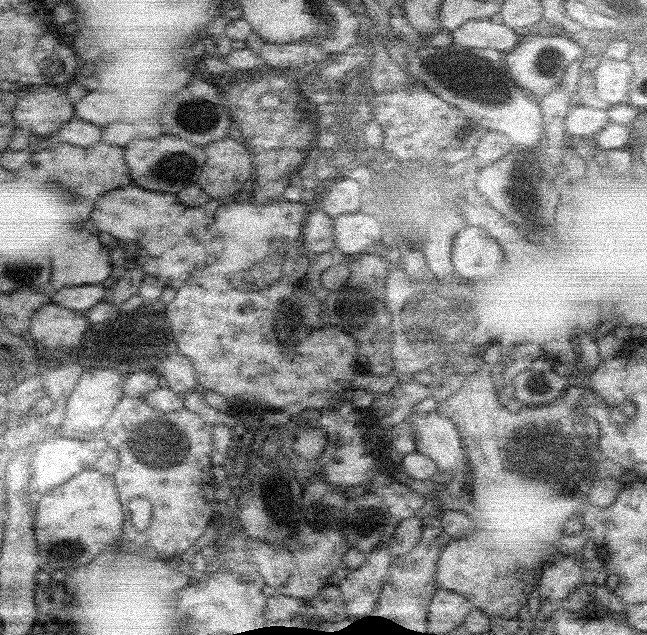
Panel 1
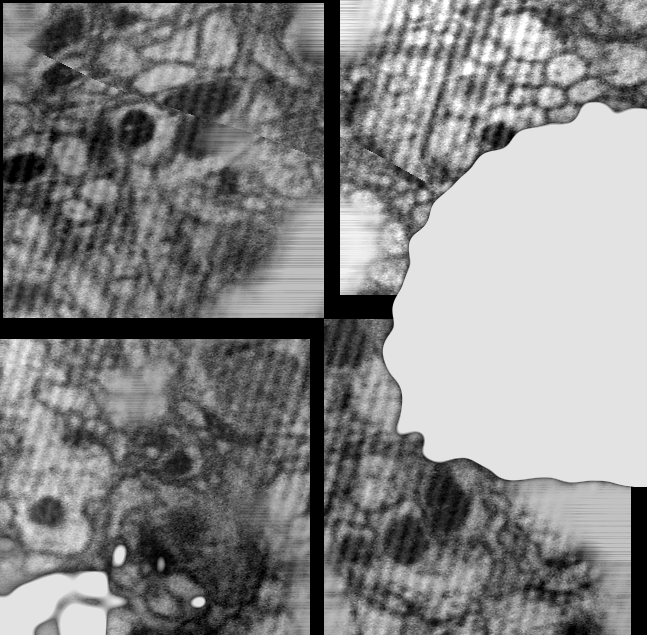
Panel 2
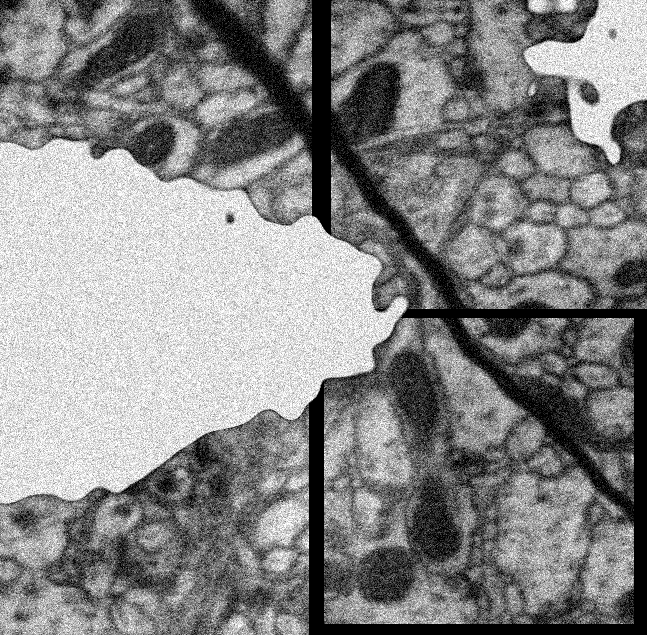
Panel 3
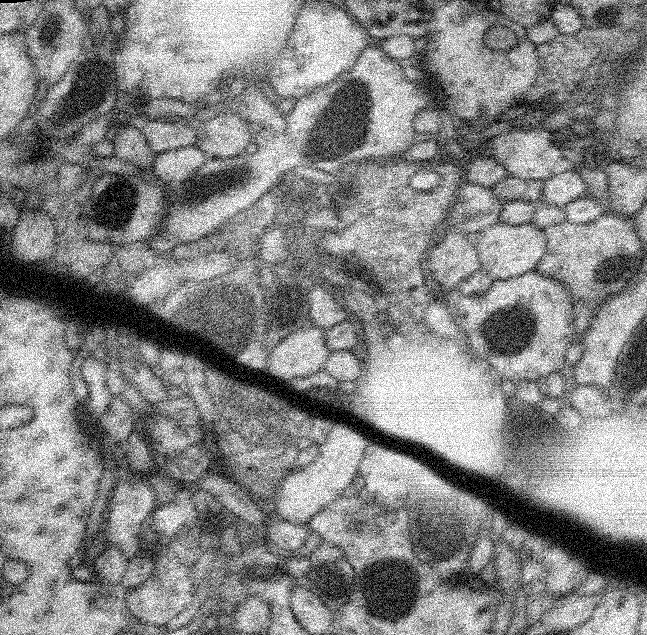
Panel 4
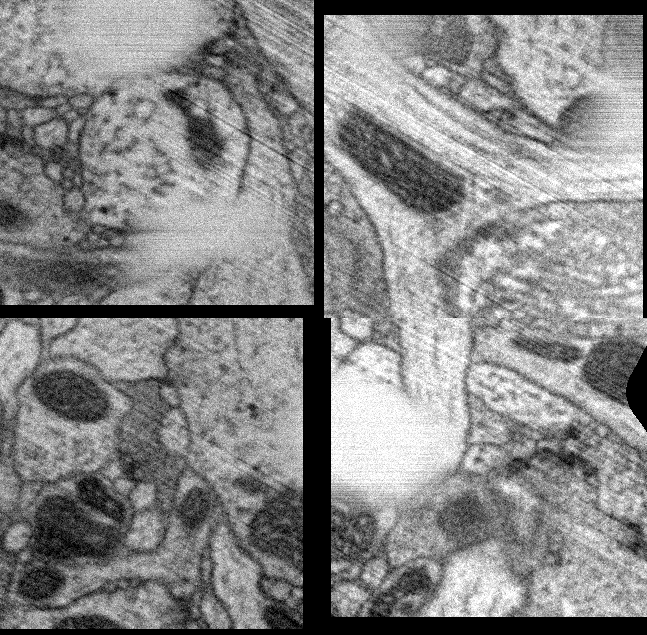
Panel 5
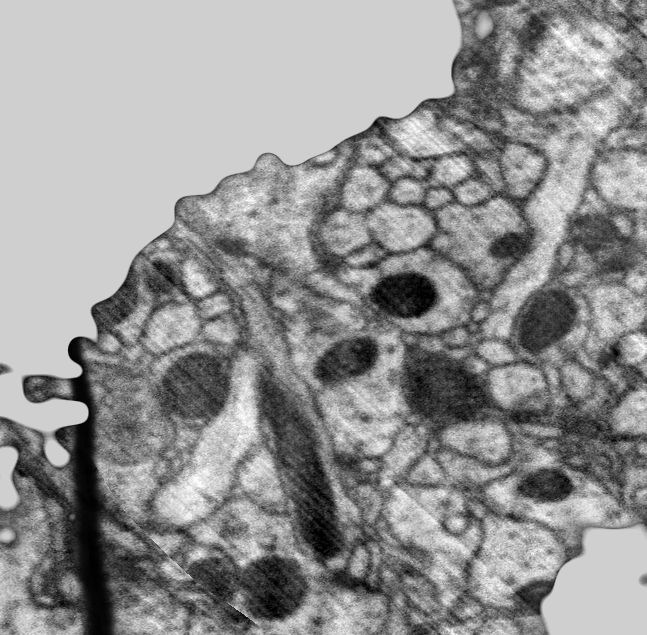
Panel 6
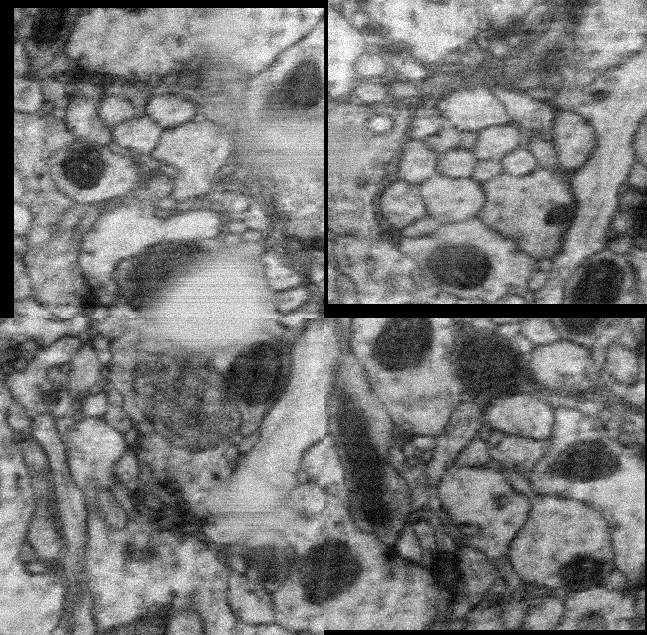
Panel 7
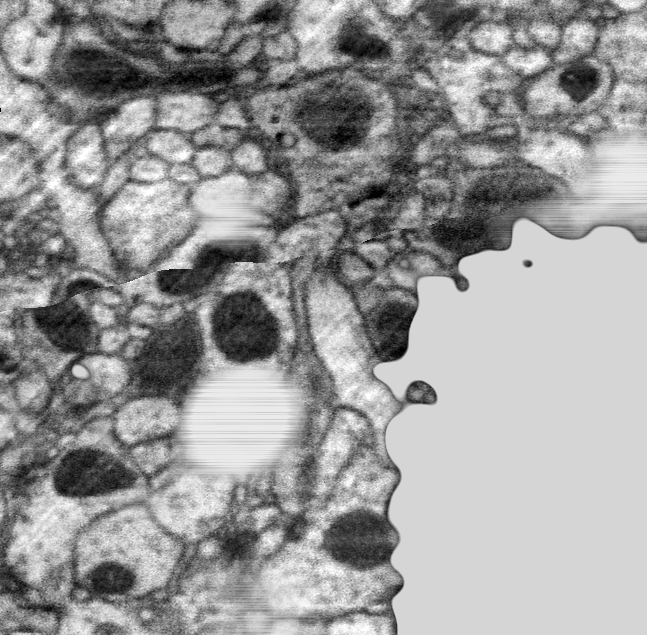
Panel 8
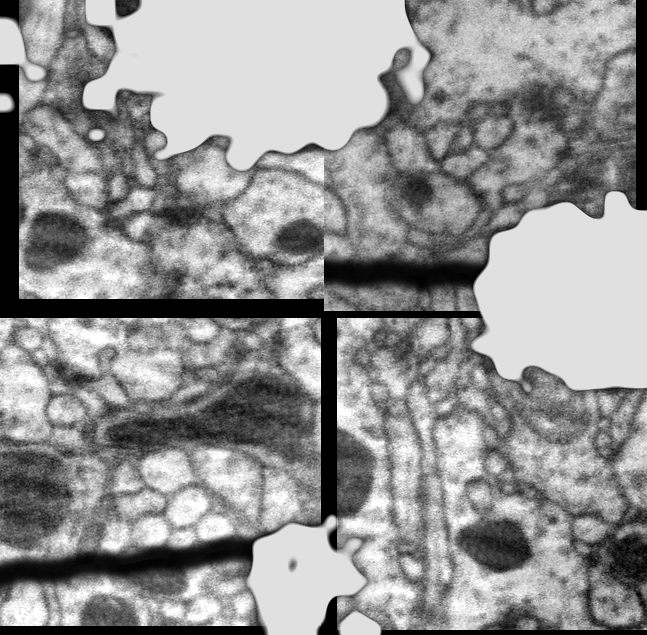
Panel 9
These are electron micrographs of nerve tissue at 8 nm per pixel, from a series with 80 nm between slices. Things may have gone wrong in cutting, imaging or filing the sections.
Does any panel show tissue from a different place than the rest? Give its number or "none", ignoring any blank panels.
5

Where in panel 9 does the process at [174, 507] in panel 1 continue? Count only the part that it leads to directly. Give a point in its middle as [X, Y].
[209, 176]

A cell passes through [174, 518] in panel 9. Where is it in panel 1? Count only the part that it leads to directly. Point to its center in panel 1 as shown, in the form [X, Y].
[99, 107]

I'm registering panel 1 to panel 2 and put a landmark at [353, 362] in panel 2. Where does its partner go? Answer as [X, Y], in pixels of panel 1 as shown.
[348, 330]

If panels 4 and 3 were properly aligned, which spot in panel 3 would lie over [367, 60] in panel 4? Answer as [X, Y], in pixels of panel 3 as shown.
[401, 46]

